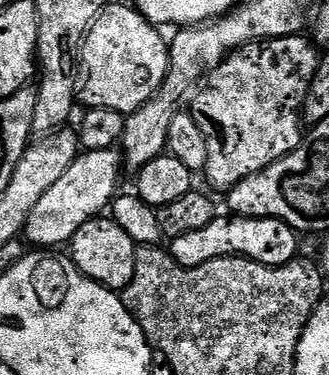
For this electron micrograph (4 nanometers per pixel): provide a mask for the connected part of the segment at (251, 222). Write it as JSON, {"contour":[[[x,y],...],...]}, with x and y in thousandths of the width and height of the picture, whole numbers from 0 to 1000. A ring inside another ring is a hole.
{"contour":[[[660,576],[623,608],[599,608],[599,619],[562,619],[562,629],[517,637],[514,675],[538,693],[538,704],[608,709],[647,688],[705,683],[766,688],[775,699],[809,709],[863,709],[900,696],[912,675],[906,672],[912,627],[872,592],[848,581],[687,579]]]}

